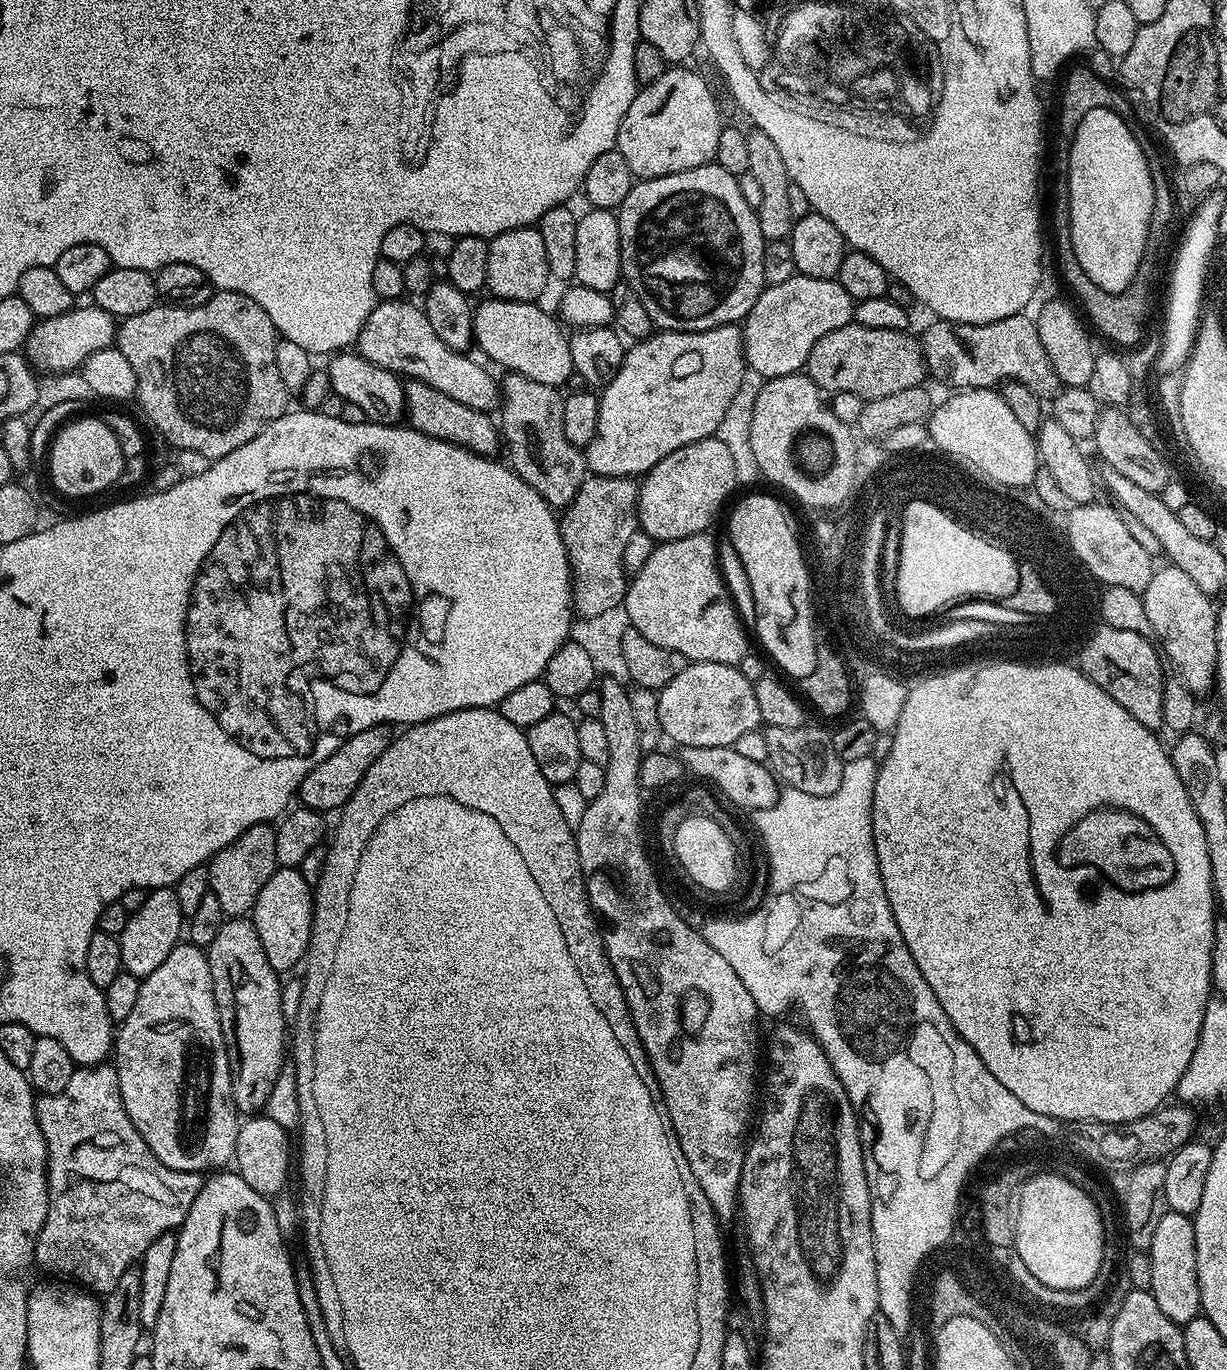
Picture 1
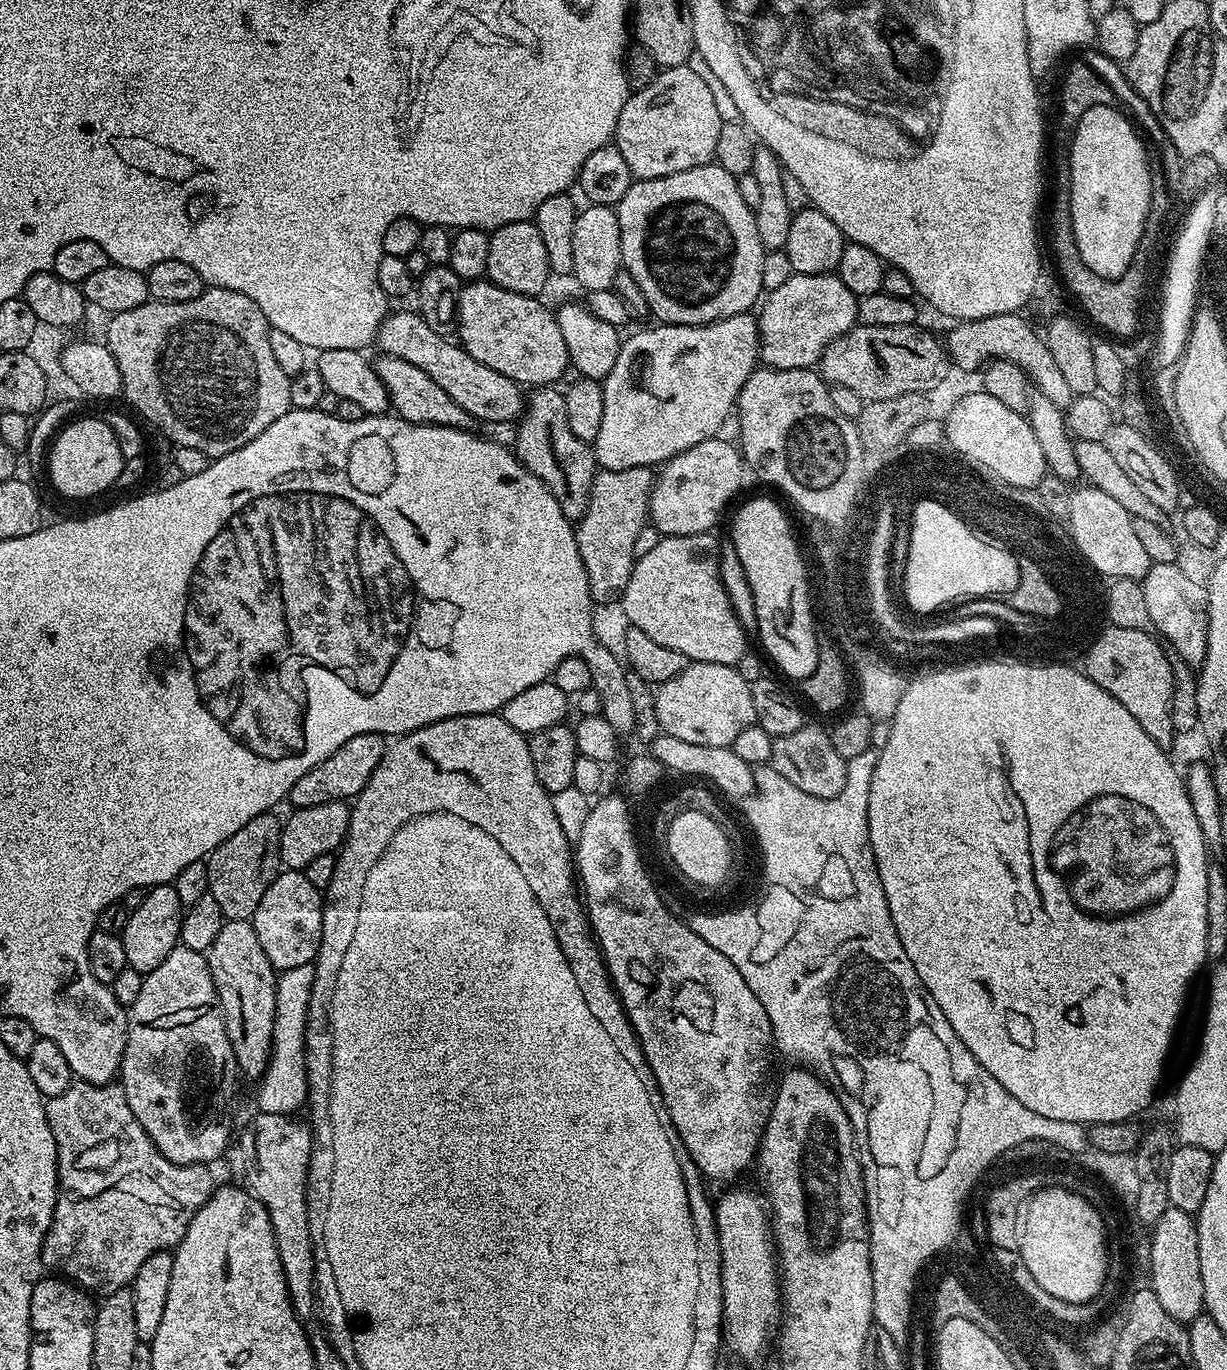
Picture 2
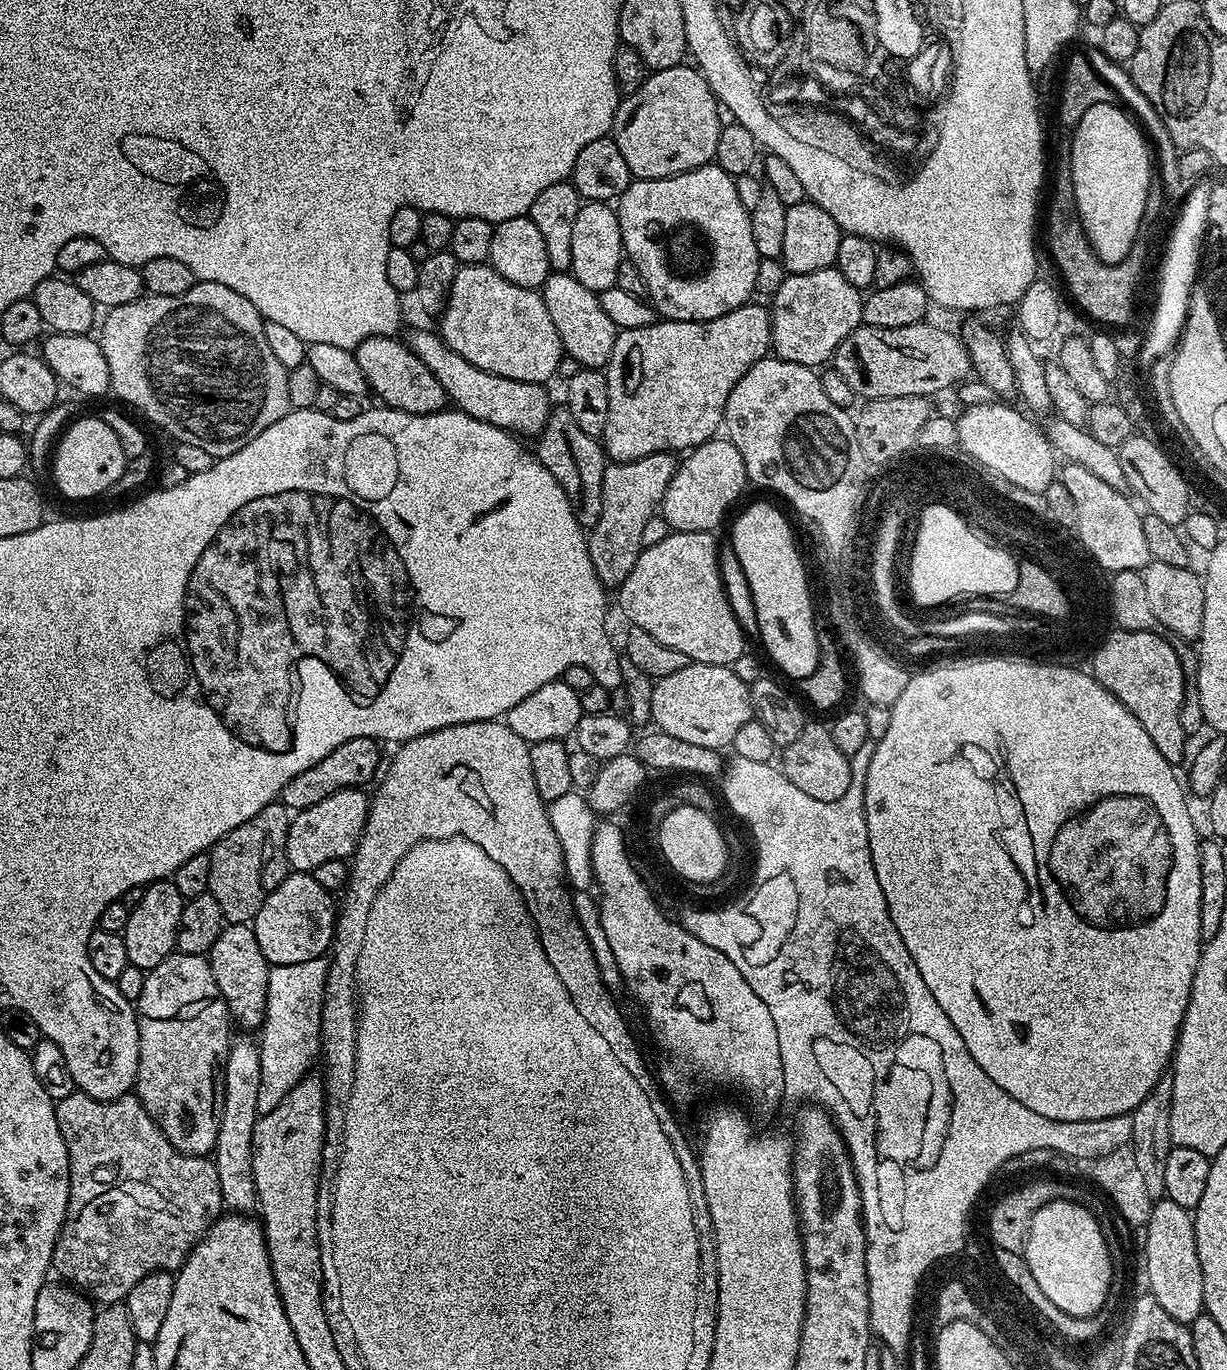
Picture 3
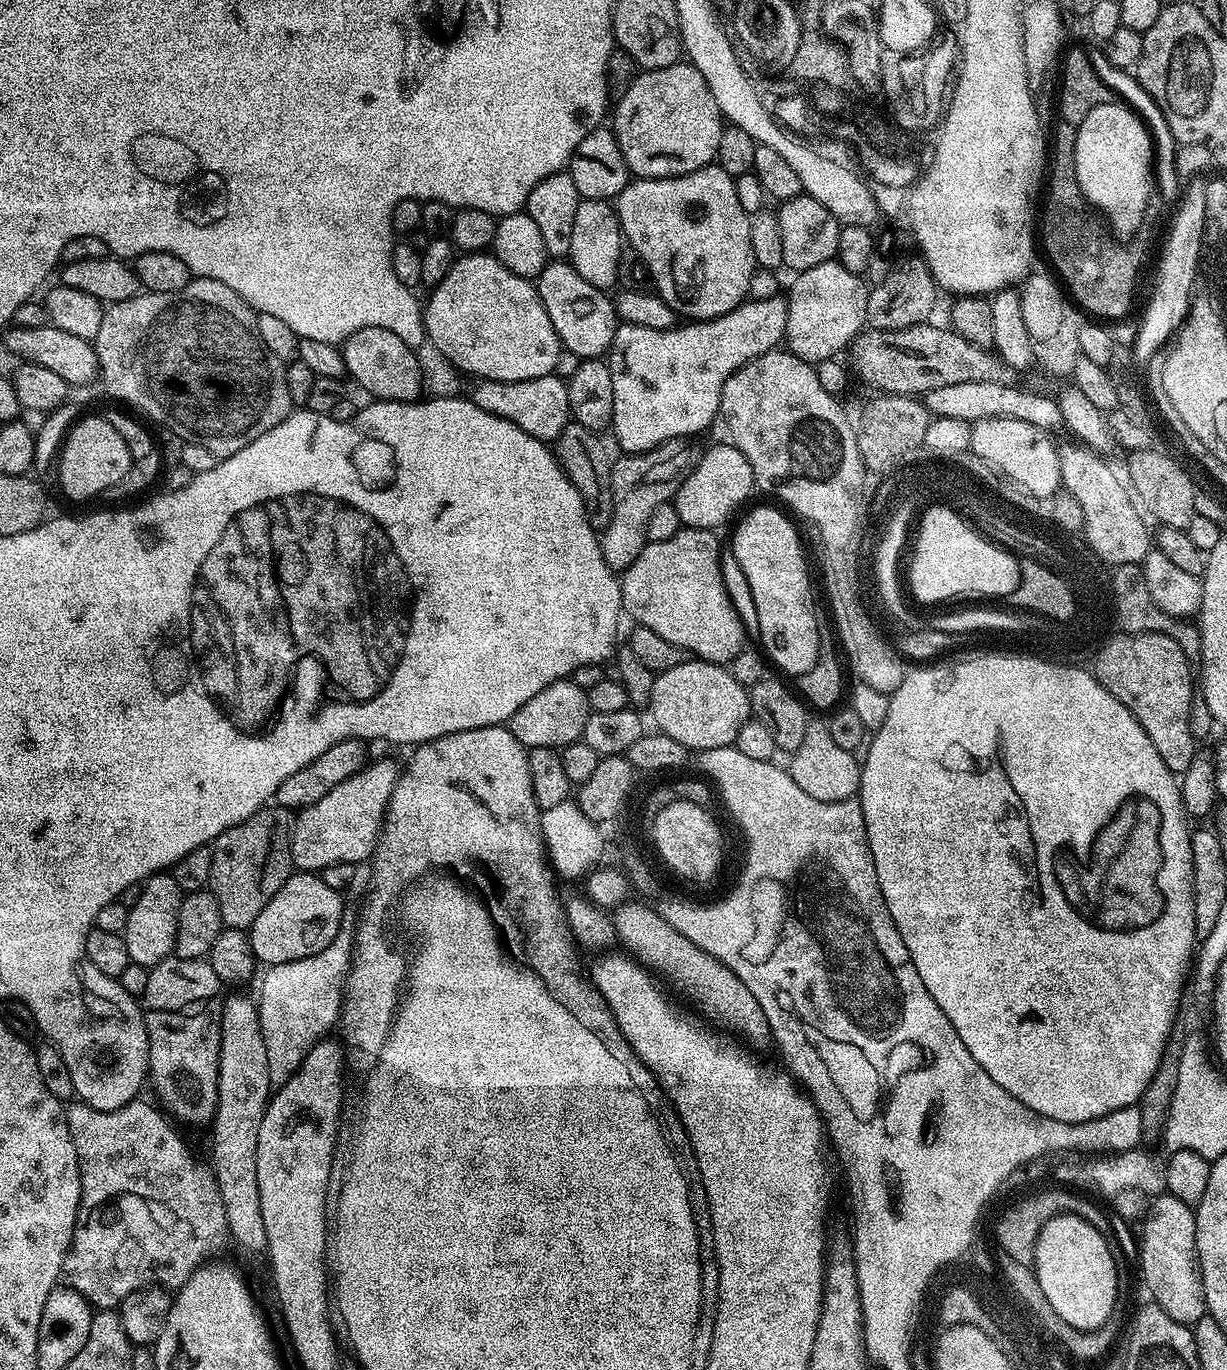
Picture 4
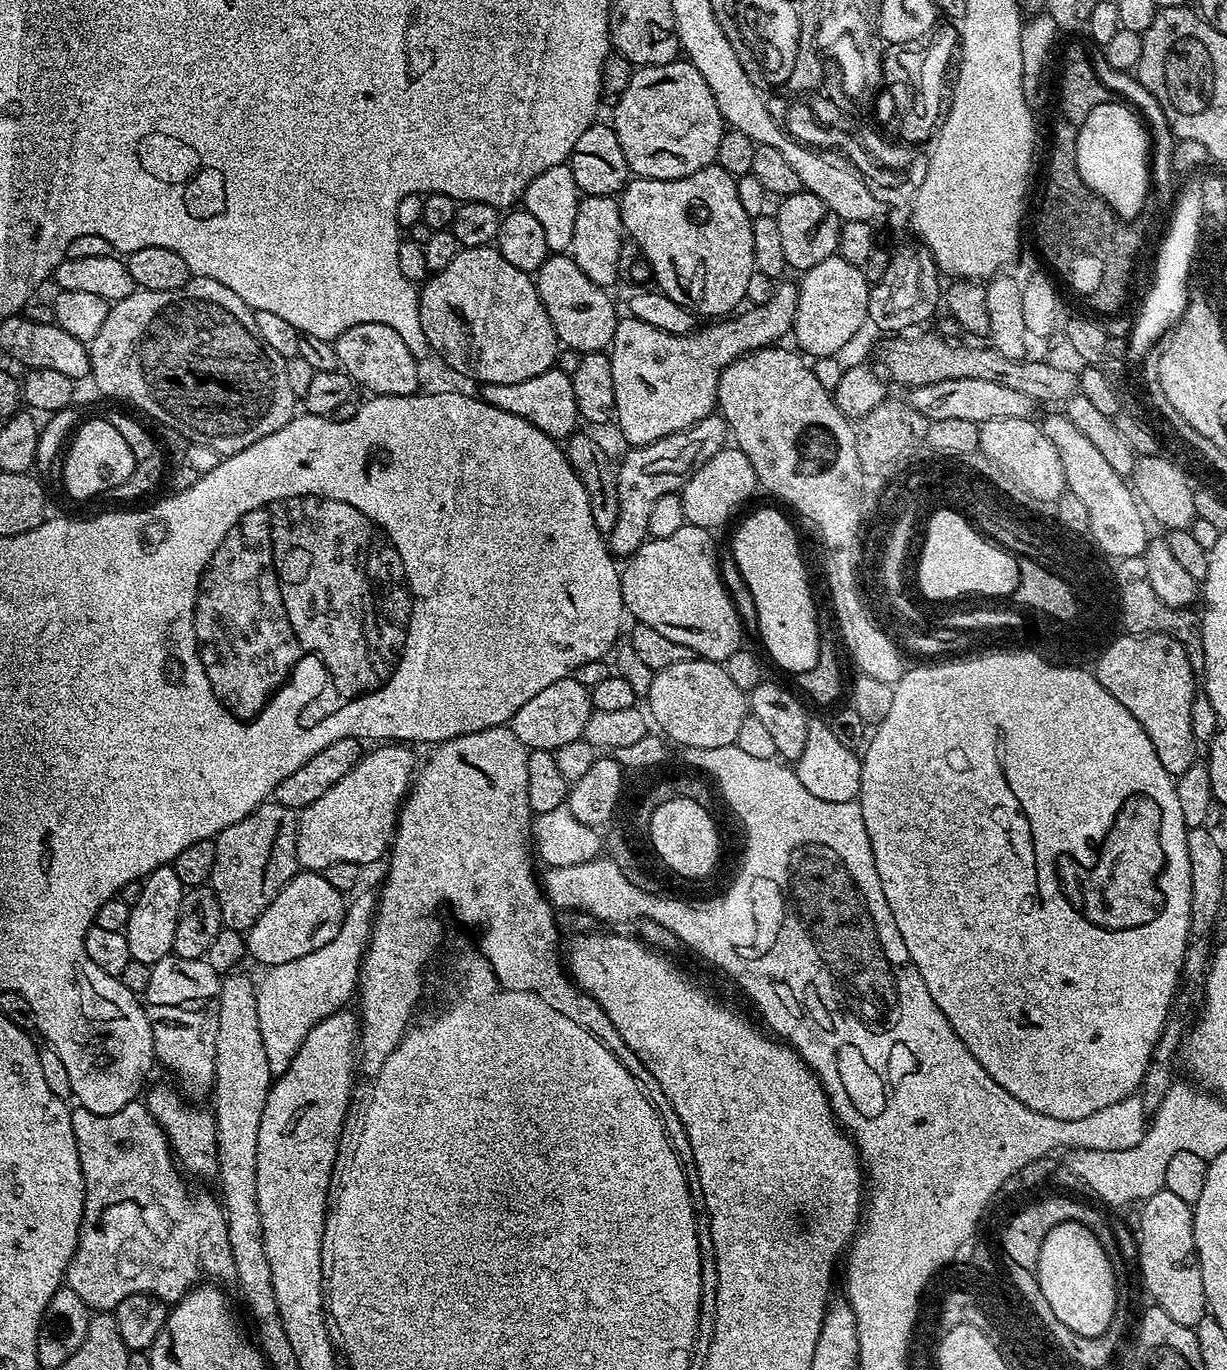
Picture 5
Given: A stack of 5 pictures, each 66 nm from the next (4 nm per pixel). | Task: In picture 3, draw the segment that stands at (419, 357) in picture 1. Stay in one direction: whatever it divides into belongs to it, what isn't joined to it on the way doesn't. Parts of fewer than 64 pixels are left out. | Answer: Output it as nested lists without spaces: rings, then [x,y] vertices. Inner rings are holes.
[[[420,328],[406,336],[406,343],[416,357],[431,370],[434,378],[438,378],[449,401],[459,411],[470,414],[482,422],[490,422],[492,426],[506,428],[521,437],[539,437],[548,424],[554,404],[548,401],[547,387],[544,384],[518,382],[514,378],[502,378],[493,372],[478,370],[478,366],[466,362],[462,354],[446,346],[435,331],[427,332],[426,329]]]

